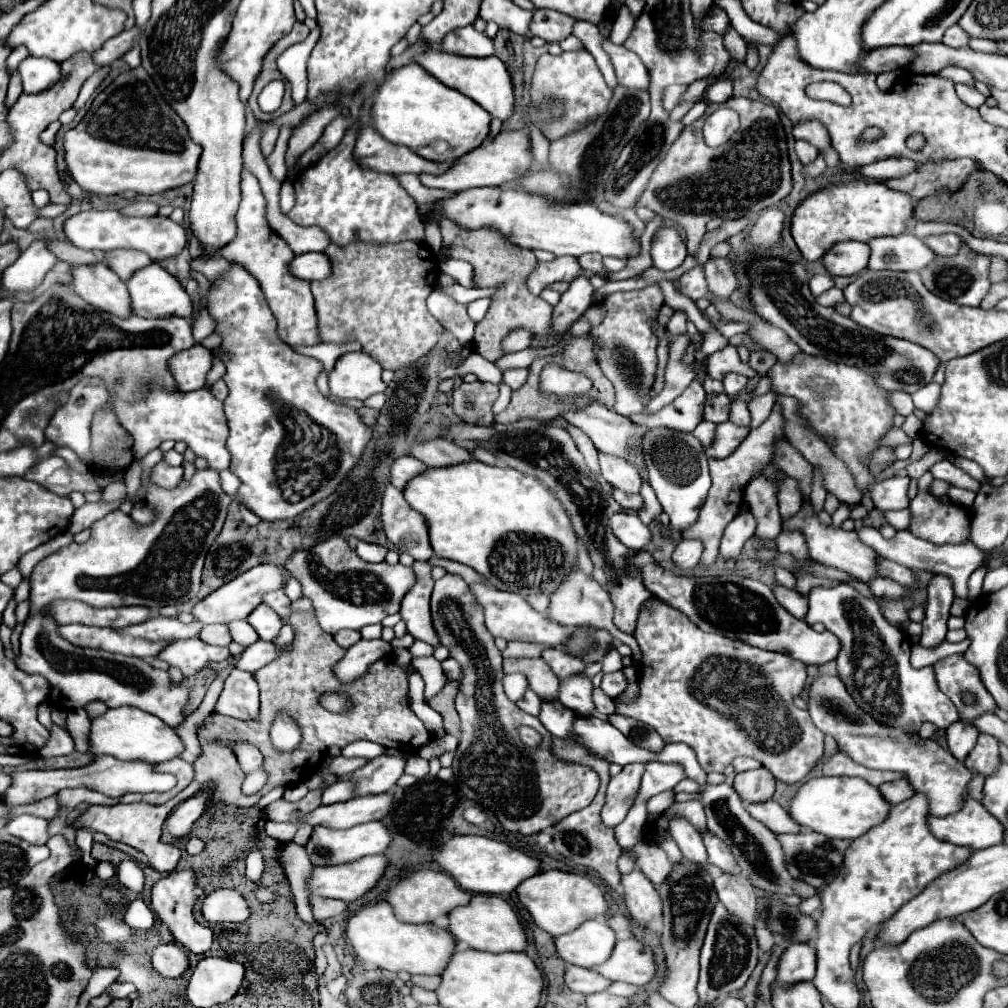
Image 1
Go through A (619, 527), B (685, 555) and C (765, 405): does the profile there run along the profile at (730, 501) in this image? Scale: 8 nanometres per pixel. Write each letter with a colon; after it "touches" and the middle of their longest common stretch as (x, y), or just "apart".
A: apart
B: touches (701, 541)
C: touches (764, 421)

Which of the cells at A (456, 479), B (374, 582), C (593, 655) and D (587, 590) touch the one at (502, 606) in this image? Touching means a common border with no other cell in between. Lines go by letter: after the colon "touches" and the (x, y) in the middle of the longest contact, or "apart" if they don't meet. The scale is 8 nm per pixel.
A: touches (505, 590)
B: apart
C: touches (566, 639)
D: touches (556, 621)

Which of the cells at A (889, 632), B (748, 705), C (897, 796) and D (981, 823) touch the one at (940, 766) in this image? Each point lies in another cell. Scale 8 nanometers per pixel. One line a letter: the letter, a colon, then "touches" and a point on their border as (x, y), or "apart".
A: touches (867, 712)
B: touches (814, 723)
C: touches (909, 784)
D: touches (950, 813)

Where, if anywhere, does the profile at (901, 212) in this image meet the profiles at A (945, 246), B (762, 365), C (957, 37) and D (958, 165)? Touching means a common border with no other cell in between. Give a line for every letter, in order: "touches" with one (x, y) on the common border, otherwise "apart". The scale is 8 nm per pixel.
A: apart
B: apart
C: apart
D: touches (898, 191)

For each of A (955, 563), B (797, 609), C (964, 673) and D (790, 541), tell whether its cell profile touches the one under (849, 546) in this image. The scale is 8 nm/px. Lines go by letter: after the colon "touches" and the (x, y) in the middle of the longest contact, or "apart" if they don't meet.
A: touches (868, 545)
B: apart
C: apart
D: touches (804, 538)

